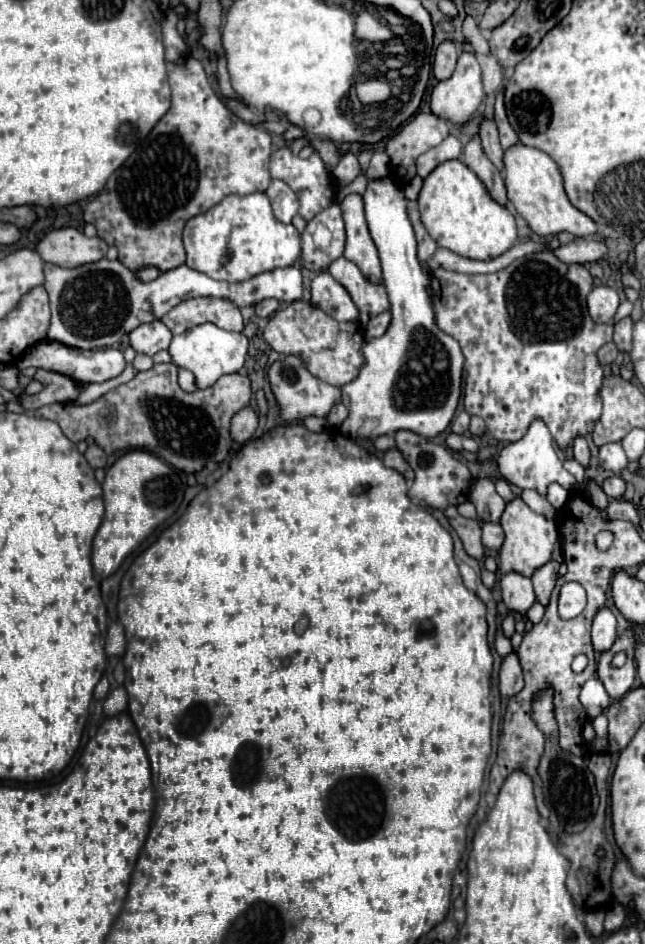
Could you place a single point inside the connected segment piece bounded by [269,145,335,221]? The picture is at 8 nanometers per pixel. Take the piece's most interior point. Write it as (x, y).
(308, 177)

